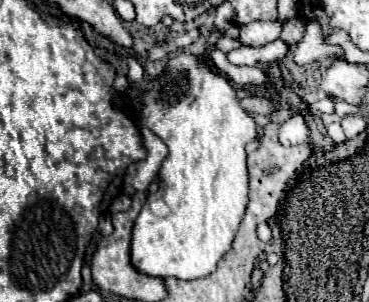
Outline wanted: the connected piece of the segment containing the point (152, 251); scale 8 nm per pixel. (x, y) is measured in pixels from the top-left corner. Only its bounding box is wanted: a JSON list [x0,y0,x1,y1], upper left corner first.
[129,54,257,278]

